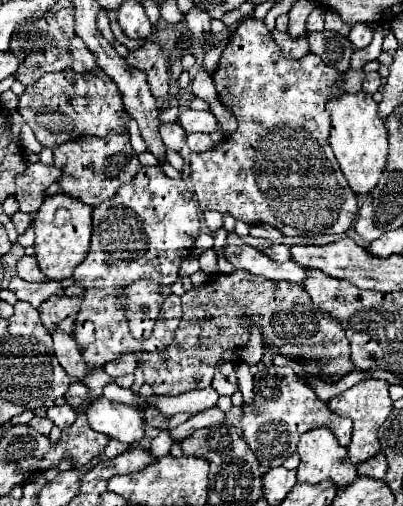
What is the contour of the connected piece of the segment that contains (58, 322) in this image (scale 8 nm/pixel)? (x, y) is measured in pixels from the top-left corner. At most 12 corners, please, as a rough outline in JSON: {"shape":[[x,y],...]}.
{"shape":[[53,296],[39,308],[43,328],[73,334],[79,296]]}

